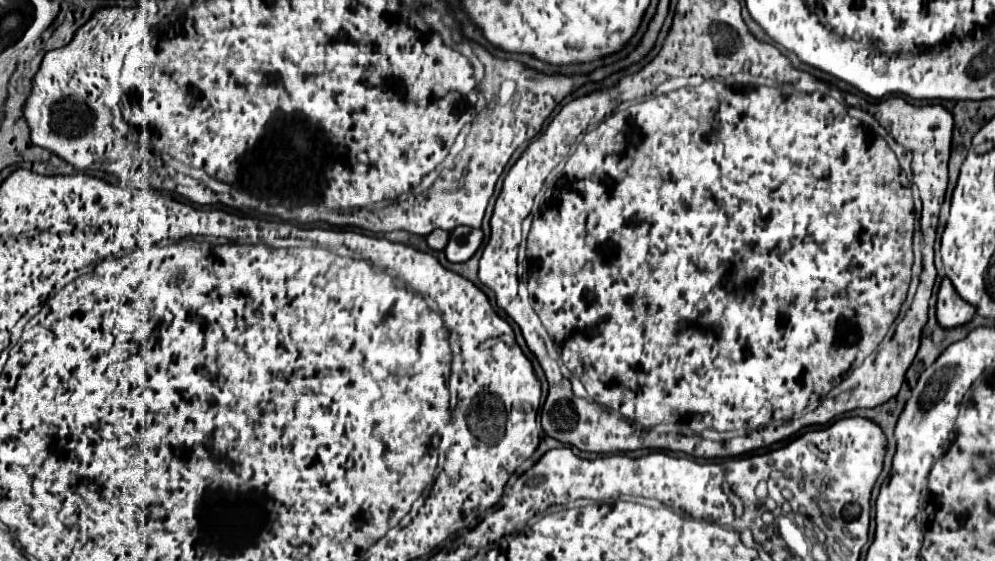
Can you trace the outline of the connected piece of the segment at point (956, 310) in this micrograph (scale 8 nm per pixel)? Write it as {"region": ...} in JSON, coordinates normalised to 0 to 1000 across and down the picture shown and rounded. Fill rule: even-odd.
{"region":[[[950,496],[944,513],[942,531],[942,570],[948,585],[960,585],[966,578],[972,578],[980,563],[980,545],[974,538],[968,538],[964,524],[960,524],[960,513],[956,510],[956,499]]]}

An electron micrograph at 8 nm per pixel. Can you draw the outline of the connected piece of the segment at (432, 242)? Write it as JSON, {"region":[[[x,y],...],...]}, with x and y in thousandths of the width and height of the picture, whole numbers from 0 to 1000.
{"region":[[[435,410],[431,421],[429,421],[429,435],[431,442],[435,446],[445,446],[449,439],[449,428],[451,428],[451,414],[449,410]]]}

